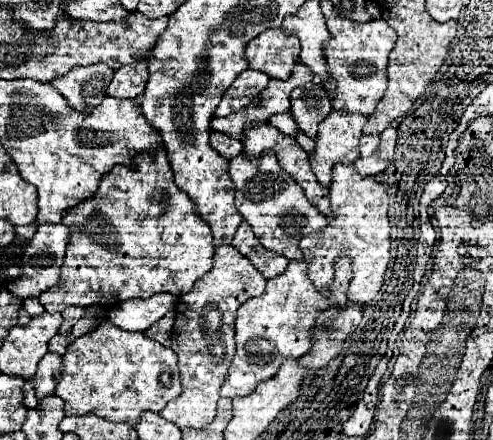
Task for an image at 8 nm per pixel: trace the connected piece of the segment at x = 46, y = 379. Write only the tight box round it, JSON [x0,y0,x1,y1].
[31,354,61,398]

